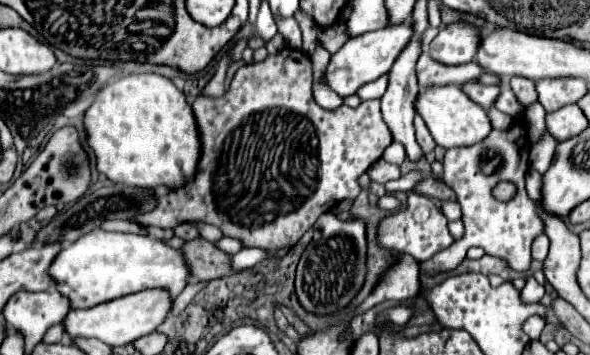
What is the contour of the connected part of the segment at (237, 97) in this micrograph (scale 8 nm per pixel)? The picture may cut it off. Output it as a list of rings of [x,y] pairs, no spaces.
[[[285,48],[276,54],[268,55],[263,62],[253,62],[253,64],[241,66],[231,80],[229,92],[225,92],[223,96],[219,96],[219,98],[209,98],[209,96],[203,96],[203,94],[197,96],[197,100],[193,102],[193,112],[195,112],[195,118],[199,122],[199,132],[203,134],[203,158],[199,160],[199,170],[195,174],[195,180],[191,184],[179,188],[179,190],[167,190],[165,186],[155,188],[153,196],[157,200],[157,206],[151,212],[137,214],[129,220],[137,222],[141,226],[159,226],[159,228],[175,228],[183,222],[195,220],[195,222],[207,222],[207,224],[217,226],[225,236],[233,236],[233,238],[243,240],[245,246],[257,246],[257,248],[267,248],[267,250],[295,246],[297,240],[301,238],[301,234],[305,234],[321,214],[329,212],[331,208],[335,208],[339,204],[337,200],[345,200],[345,198],[355,200],[359,196],[359,192],[361,192],[359,178],[369,170],[369,166],[373,162],[377,162],[381,158],[381,152],[385,150],[385,146],[393,142],[393,136],[391,136],[387,124],[381,118],[381,110],[379,110],[381,100],[365,100],[365,102],[359,104],[359,108],[339,106],[335,110],[323,110],[319,104],[315,104],[312,83],[313,68],[310,58],[302,53],[292,51],[291,48]]]

